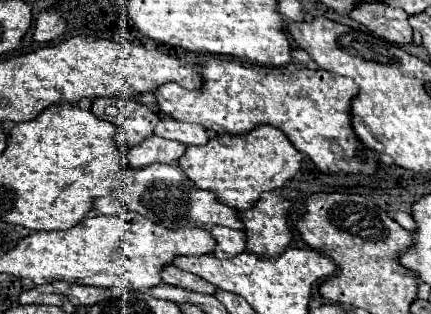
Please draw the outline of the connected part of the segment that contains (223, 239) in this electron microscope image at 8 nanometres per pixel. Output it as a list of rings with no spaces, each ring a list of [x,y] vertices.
[[[212,227],[212,237],[218,241],[214,255],[218,259],[232,259],[246,251],[246,233],[228,229],[228,227]]]

